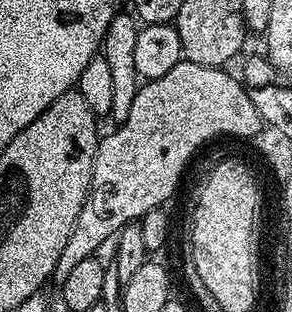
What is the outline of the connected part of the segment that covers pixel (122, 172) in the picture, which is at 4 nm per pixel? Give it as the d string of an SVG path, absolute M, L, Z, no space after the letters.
M186 59L177 63L173 71L161 75L161 79L143 81L136 91L136 99L129 110L125 121L114 126L111 134L100 136L95 166L91 176L91 190L87 193L85 207L81 207L81 215L77 215L77 223L73 227L73 235L69 243L61 251L61 259L57 259L54 280L62 283L65 275L81 263L81 259L96 256L103 244L110 242L120 229L138 222L149 211L166 206L167 200L175 193L191 156L206 141L214 137L246 137L251 139L259 132L261 122L257 107L253 107L253 99L249 99L247 90L238 76L230 77L228 70L213 65L193 63Z

